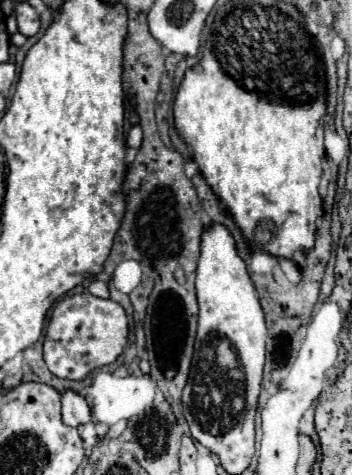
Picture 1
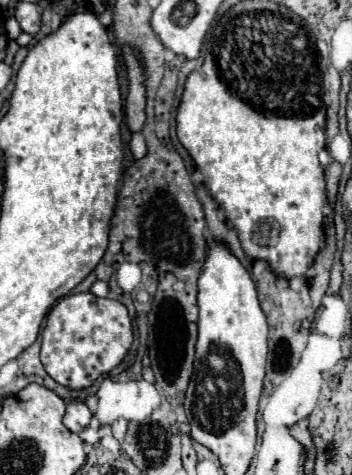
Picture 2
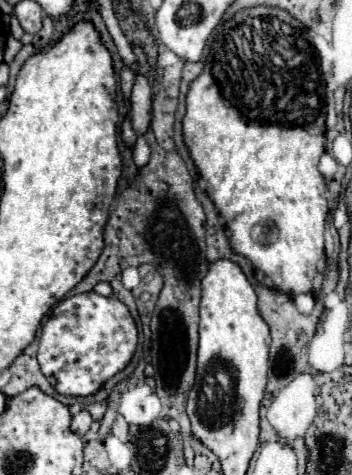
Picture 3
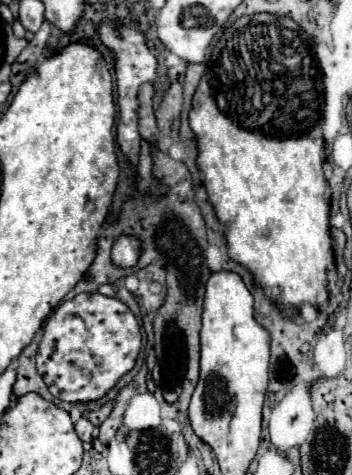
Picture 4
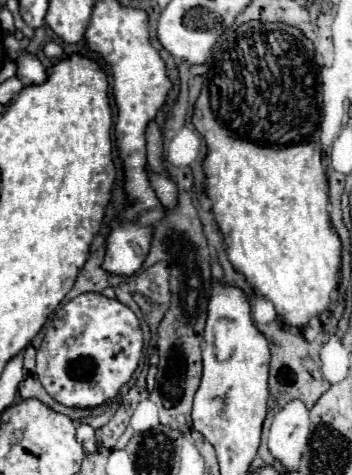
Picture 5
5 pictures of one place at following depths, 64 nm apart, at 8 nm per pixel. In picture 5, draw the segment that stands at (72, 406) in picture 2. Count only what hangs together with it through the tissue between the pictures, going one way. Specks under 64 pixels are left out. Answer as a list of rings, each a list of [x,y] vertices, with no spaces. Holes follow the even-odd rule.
[[[80,424],[78,426],[78,434],[76,434],[78,442],[82,444],[82,448],[86,452],[98,452],[98,442],[96,442],[96,436],[94,436],[94,428],[88,426],[88,424]]]

